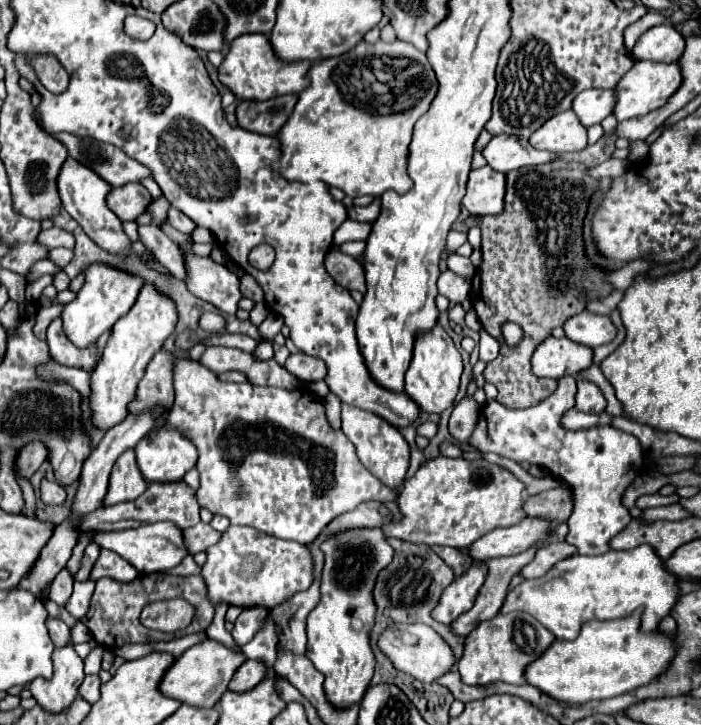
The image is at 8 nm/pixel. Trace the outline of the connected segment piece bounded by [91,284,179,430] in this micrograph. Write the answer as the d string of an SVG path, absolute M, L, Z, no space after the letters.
M145 284L131 310L117 320L117 324L111 330L111 338L103 350L101 362L91 374L91 408L93 424L97 428L109 430L127 416L127 404L135 396L135 388L143 376L143 368L155 356L155 352L161 350L163 342L175 330L177 320L179 314L175 302L167 294L159 292L153 284Z

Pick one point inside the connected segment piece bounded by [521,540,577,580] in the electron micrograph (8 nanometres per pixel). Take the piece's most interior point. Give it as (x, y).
(547, 557)

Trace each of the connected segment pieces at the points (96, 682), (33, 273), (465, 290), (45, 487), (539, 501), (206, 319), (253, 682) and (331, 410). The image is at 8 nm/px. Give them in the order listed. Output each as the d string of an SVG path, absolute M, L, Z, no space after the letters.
M89 674L85 676L83 684L79 686L79 696L83 696L87 702L95 702L99 698L99 688L101 688L101 680L97 674Z
M49 260L38 261L31 267L26 281L32 283L43 275L55 274L55 270L57 270L57 266L53 262L49 262Z
M447 270L447 272L441 272L439 280L437 280L437 288L439 288L439 294L447 296L451 302L463 302L465 298L469 298L469 290L471 286L467 284L465 278L457 276L455 272Z
M43 480L41 482L41 500L45 504L61 504L65 500L65 490L61 484L57 482L49 482L49 480Z
M547 490L525 498L525 512L531 518L549 518L549 522L567 522L573 510L572 490Z
M205 312L200 318L199 325L206 332L217 333L225 327L226 322L218 313Z
M245 660L239 668L237 674L233 674L229 682L229 690L233 692L249 692L253 686L257 686L265 676L265 666L257 660Z
M327 394L323 398L323 406L325 406L325 414L327 414L327 420L333 428L341 428L341 418L339 418L339 412L341 412L341 400L335 396L335 394Z

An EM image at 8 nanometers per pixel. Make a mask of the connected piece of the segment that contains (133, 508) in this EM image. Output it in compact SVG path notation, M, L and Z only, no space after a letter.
M183 480L181 482L165 482L165 486L157 486L157 482L153 482L147 486L145 494L141 494L141 498L135 498L133 502L121 502L117 506L99 508L83 518L81 530L93 530L93 528L97 528L97 530L123 530L123 528L137 528L141 524L161 522L161 520L171 520L181 530L199 524L201 518L199 518L199 504L197 504L195 490L189 488Z

